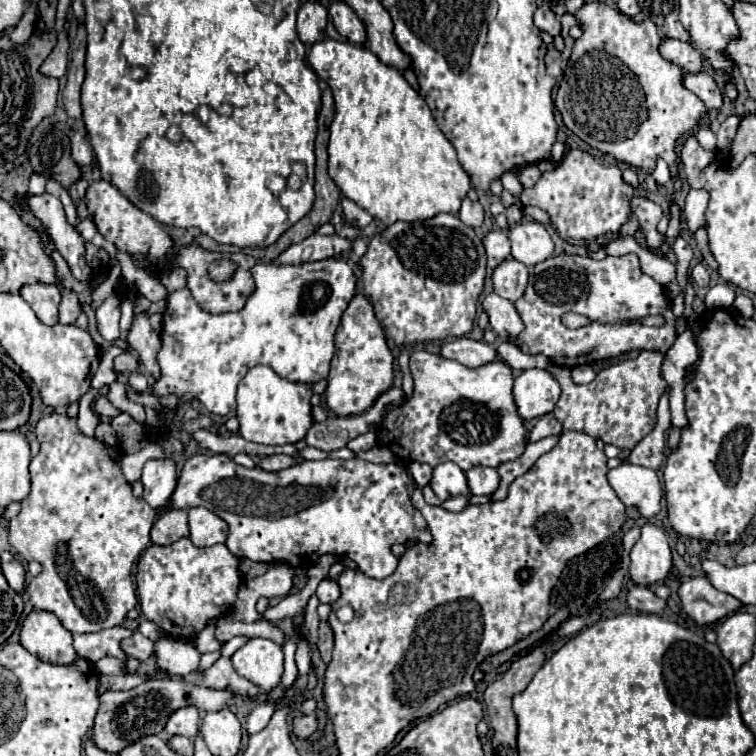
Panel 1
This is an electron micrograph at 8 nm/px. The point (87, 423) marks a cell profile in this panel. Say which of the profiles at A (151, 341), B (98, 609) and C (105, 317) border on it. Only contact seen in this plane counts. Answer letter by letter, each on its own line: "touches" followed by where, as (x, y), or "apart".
A: apart
B: touches (79, 431)
C: apart

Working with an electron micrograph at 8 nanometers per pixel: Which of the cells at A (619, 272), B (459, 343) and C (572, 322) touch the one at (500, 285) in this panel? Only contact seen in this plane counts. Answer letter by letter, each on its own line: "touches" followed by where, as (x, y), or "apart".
A: touches (525, 287)
B: apart
C: apart

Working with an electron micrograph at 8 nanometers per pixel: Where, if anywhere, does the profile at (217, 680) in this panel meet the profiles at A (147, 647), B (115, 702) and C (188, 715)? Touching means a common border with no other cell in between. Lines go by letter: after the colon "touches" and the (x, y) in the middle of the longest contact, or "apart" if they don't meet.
A: apart
B: touches (217, 688)
C: apart

